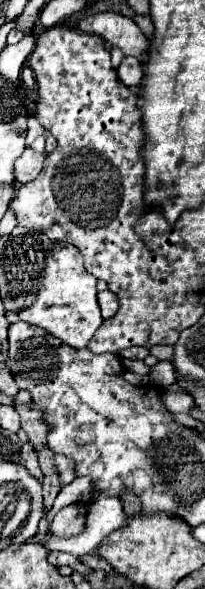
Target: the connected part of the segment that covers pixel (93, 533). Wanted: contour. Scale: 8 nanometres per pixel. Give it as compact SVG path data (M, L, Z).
M98 495L90 505L86 515L86 527L76 537L52 537L46 541L50 551L66 551L74 557L82 557L86 553L94 553L100 541L112 531L124 527L128 515L122 509L122 501L118 497Z

